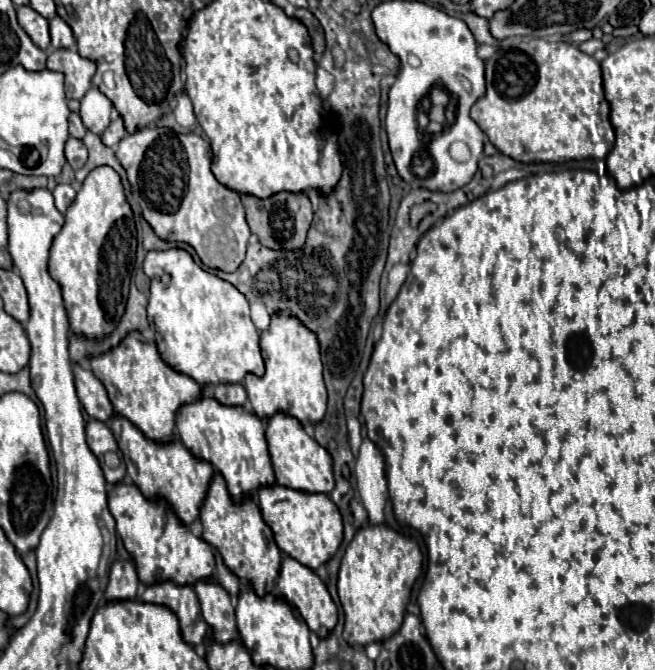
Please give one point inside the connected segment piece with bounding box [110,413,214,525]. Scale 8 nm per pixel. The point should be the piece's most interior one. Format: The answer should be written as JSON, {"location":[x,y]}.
{"location":[167,470]}

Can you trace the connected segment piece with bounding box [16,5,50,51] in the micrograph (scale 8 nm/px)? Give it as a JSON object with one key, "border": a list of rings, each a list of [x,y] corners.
{"border":[[[22,5],[16,7],[18,11],[18,23],[22,29],[28,33],[28,37],[42,49],[46,51],[50,47],[50,33],[48,33],[48,19],[44,19],[40,13],[36,13],[32,7]]]}

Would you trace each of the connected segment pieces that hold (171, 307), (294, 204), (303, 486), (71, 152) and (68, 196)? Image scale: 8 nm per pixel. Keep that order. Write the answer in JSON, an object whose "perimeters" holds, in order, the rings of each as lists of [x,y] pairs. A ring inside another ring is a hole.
{"perimeters":[[[[166,249],[148,251],[144,259],[144,273],[150,277],[150,299],[148,299],[148,319],[156,331],[156,343],[162,359],[176,371],[190,375],[200,385],[216,383],[240,383],[246,373],[264,375],[264,359],[258,345],[258,329],[250,319],[250,309],[246,297],[236,291],[228,281],[204,271],[188,251]],[[162,275],[168,275],[168,285],[162,283]]],[[[280,191],[268,199],[256,199],[254,195],[244,195],[242,201],[246,207],[246,221],[262,245],[270,249],[292,249],[292,251],[304,245],[308,227],[314,217],[312,203],[304,191],[300,193]]],[[[278,411],[276,415],[272,415],[272,419],[266,421],[266,443],[276,481],[280,485],[308,493],[330,493],[334,489],[330,453],[314,437],[310,437],[306,429],[300,427],[296,419],[292,419],[292,415],[284,415],[284,411]]],[[[68,139],[66,141],[66,161],[72,165],[72,169],[80,169],[88,159],[86,147],[80,139]]],[[[66,183],[56,185],[56,189],[54,189],[54,199],[56,199],[56,207],[58,207],[60,213],[64,213],[64,211],[68,209],[68,205],[70,205],[72,199],[74,199],[74,195],[76,195],[76,191],[72,189],[72,185],[66,185]]]]}

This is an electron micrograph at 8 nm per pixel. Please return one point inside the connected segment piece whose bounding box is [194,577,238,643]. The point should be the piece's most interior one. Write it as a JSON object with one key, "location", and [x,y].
{"location":[217,608]}

